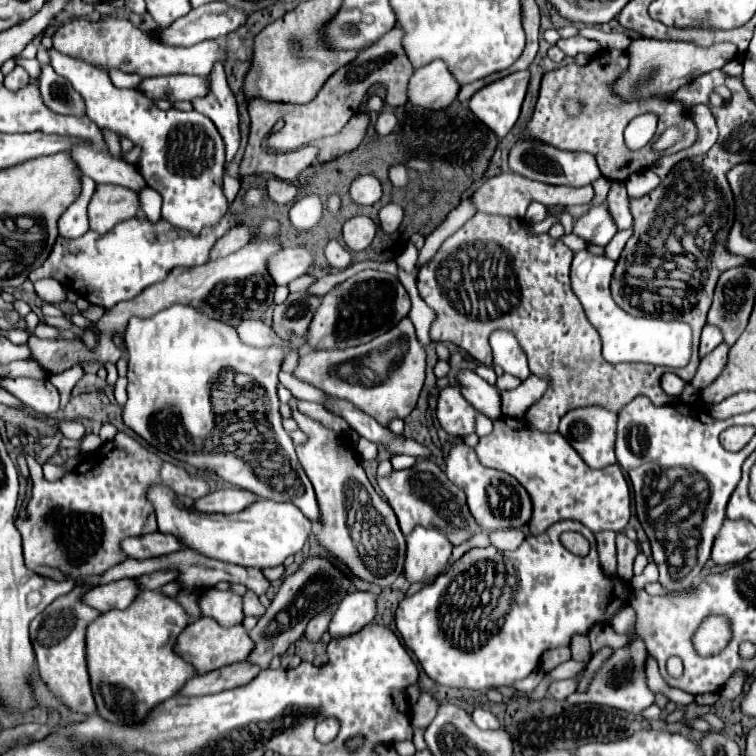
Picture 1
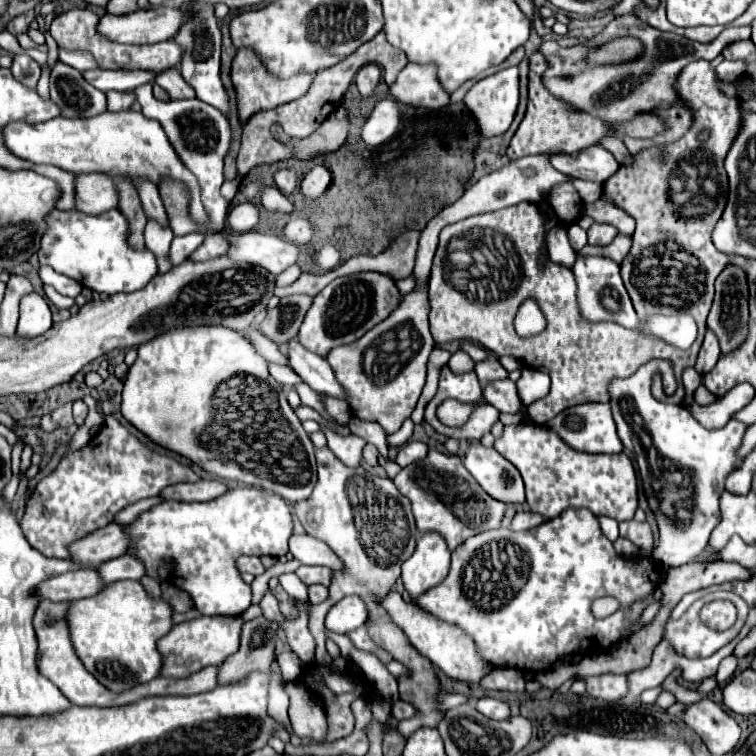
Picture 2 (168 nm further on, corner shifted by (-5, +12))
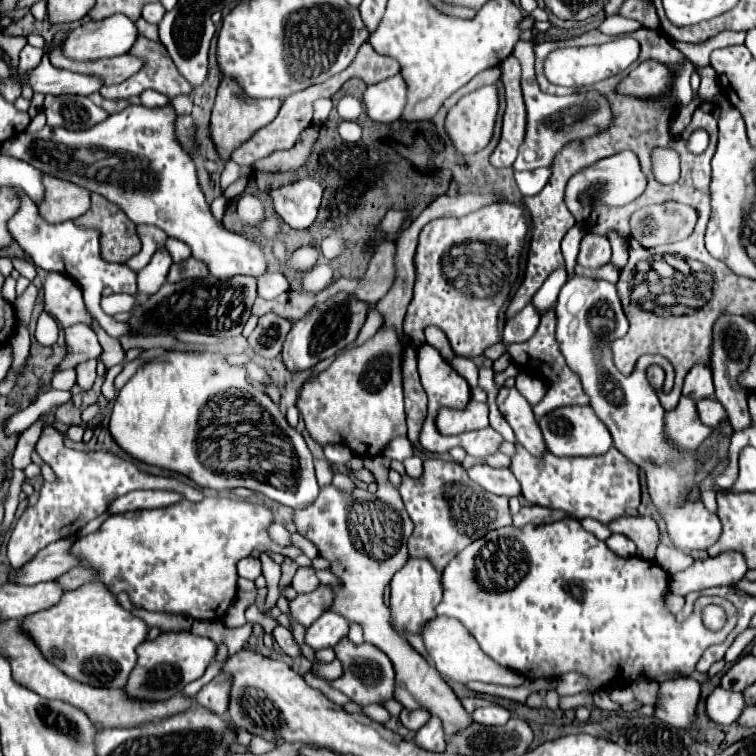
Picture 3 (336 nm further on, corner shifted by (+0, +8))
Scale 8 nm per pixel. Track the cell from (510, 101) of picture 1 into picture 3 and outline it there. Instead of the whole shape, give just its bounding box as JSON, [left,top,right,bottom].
[446,84,500,154]

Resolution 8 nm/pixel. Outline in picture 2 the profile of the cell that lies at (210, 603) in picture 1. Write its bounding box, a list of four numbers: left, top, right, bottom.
[123,488,293,616]

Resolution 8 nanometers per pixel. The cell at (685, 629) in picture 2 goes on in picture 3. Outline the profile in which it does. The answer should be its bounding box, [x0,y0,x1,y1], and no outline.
[436,518,736,688]

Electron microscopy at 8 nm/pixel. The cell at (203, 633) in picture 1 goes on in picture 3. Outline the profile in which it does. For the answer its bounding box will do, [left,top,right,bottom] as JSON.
[126,630,218,700]

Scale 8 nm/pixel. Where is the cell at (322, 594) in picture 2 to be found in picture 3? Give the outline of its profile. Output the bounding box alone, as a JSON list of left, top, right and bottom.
[292,566,320,594]

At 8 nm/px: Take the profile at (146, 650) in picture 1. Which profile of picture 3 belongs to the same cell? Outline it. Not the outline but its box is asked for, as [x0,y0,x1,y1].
[22,582,150,688]

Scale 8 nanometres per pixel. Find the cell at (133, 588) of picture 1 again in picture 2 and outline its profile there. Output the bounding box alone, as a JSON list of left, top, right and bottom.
[35,568,101,602]

